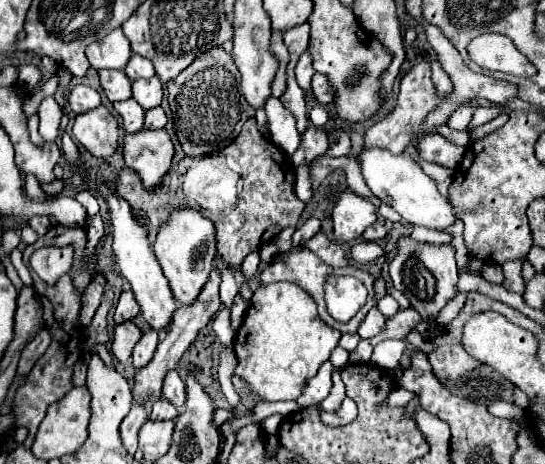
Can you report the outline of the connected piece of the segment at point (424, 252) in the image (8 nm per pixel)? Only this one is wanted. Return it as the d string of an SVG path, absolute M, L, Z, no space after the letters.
M401 237L399 253L389 265L389 275L393 279L393 287L403 291L405 297L411 301L411 307L423 317L423 319L437 319L439 311L459 293L457 291L457 263L455 263L455 251L451 245L423 245L413 241L411 237Z

